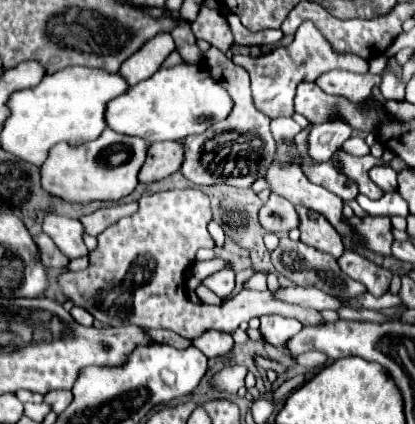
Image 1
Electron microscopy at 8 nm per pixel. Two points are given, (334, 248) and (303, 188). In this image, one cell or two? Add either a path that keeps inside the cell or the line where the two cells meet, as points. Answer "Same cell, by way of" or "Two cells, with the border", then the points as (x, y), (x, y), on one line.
Two cells, with the border (295, 207), (303, 206), (313, 210), (315, 213), (322, 214), (339, 233)

